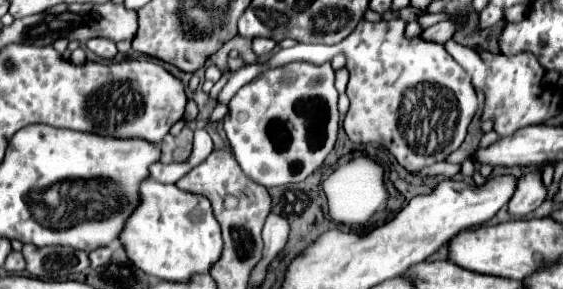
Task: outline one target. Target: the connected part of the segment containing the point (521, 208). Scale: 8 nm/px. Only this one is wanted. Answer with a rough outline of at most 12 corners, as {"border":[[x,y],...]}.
{"border":[[541,172],[519,178],[509,214],[525,216],[541,206],[547,188]]}

